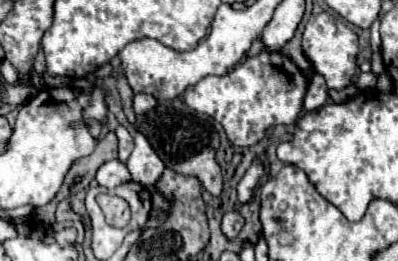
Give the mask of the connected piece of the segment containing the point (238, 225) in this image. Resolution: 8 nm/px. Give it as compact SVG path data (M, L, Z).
M238 211L224 213L224 217L222 217L222 231L224 231L224 235L228 239L236 239L236 235L242 229L242 225L244 225L244 219L242 219L242 215Z

